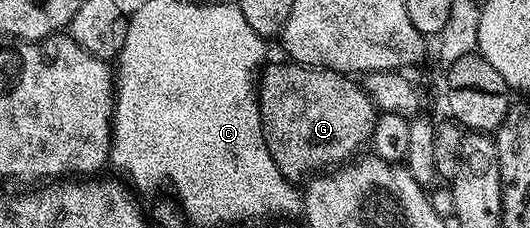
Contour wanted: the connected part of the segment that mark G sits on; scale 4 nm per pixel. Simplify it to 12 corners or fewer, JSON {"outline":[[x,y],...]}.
{"outline":[[270,62],[257,104],[279,173],[352,160],[379,109],[342,71]]}

